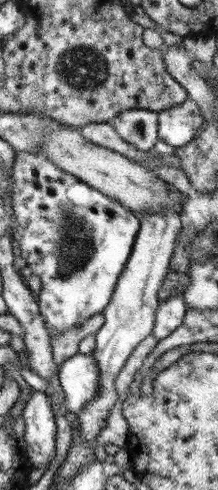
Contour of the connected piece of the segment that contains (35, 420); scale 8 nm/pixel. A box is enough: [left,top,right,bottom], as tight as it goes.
[20,390,56,469]

